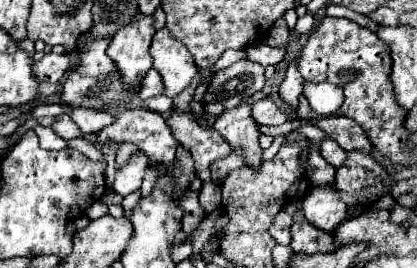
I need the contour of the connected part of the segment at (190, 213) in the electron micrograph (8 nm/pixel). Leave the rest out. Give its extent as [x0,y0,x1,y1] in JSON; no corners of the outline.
[179,189,205,237]

